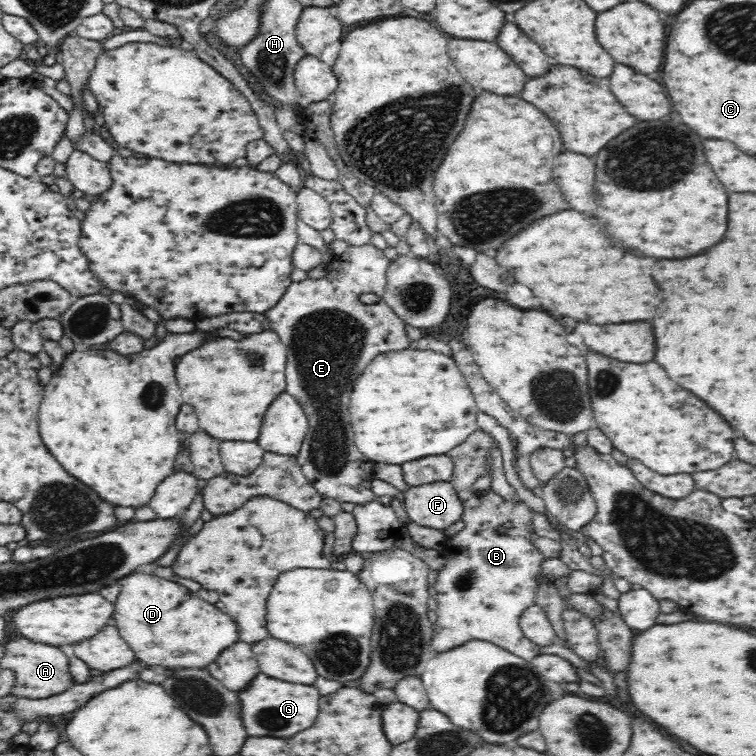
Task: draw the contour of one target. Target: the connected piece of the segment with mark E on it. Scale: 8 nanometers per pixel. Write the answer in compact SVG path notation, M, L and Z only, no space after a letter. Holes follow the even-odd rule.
M370 241L361 245L348 245L334 262L324 265L325 276L317 280L307 277L298 282L292 281L284 298L272 310L265 312L272 319L272 330L278 333L286 347L286 391L301 403L308 418L309 427L296 456L298 464L322 498L334 498L341 503L356 504L375 497L370 489L370 483L375 478L374 462L370 458L362 458L362 454L354 446L354 434L348 414L352 386L372 358L413 346L404 330L406 324L395 316L383 299L389 261L383 250ZM364 294L372 294L374 298L363 299Z

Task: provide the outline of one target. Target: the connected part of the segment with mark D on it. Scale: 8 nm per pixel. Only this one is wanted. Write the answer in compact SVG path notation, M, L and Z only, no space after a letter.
M134 572L122 578L119 584L122 584L122 590L113 604L116 616L112 622L118 627L120 636L132 648L138 667L162 666L166 670L204 670L228 646L240 642L238 624L232 620L232 615L216 607L216 604L202 600L195 591L176 581L168 581L155 574Z

